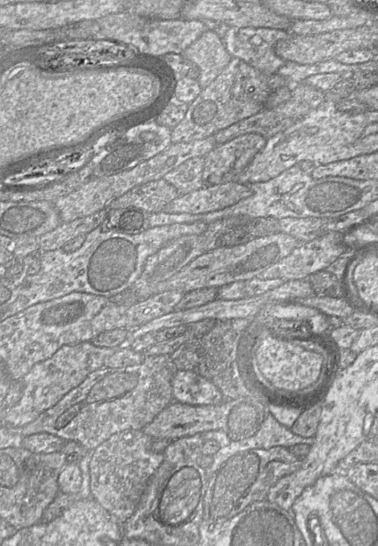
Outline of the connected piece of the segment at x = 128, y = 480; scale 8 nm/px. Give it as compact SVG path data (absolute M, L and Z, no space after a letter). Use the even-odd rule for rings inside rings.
M142 430L122 431L101 444L92 453L91 496L105 510L124 523L135 512L147 482L164 460L164 454L154 452L154 439Z

